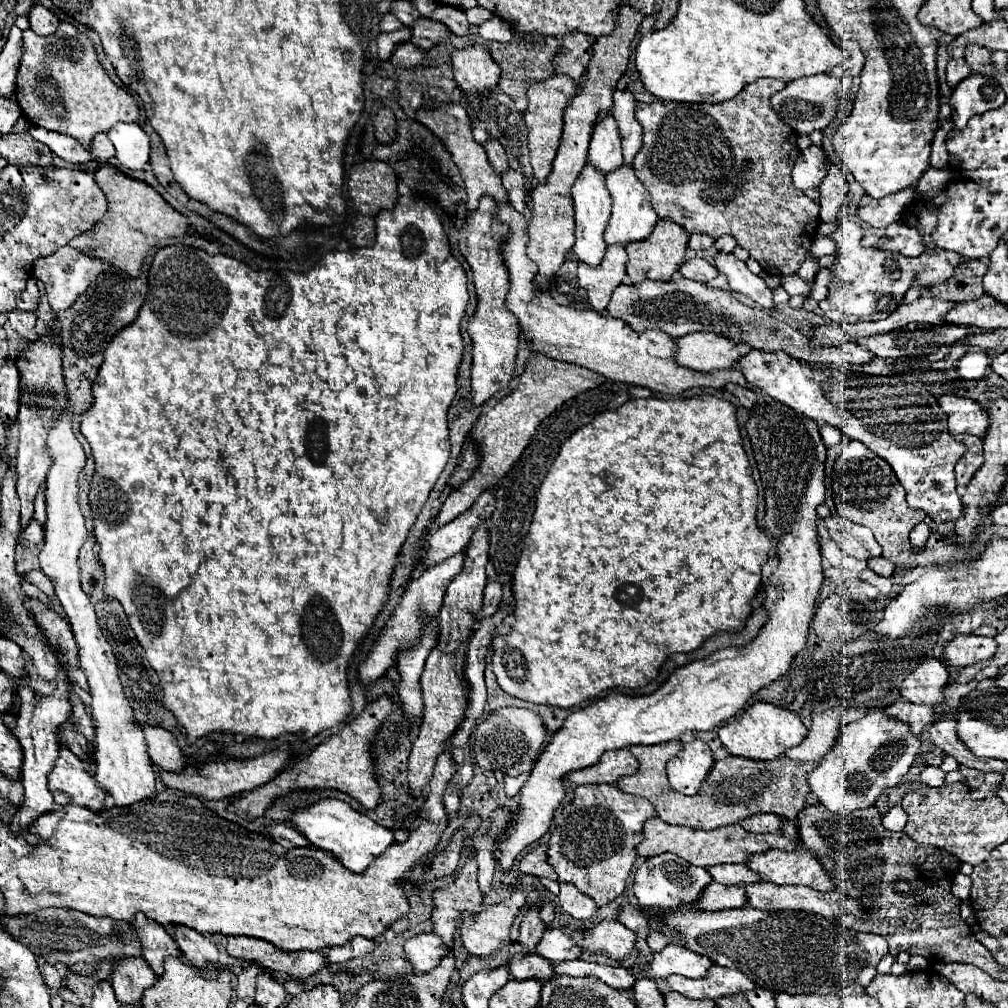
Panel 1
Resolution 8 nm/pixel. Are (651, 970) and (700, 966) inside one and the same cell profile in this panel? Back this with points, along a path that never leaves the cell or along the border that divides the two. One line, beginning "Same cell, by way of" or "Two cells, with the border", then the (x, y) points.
Same cell, by way of (674, 967)

